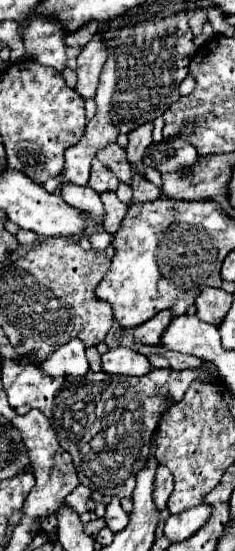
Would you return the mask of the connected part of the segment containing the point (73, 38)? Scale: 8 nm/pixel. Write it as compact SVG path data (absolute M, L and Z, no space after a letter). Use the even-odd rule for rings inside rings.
M90 21L90 23L86 23L84 27L80 27L78 31L70 33L70 35L66 37L66 45L68 45L68 47L82 49L82 47L92 39L92 35L94 35L96 31L98 31L98 23L96 23L96 21Z

